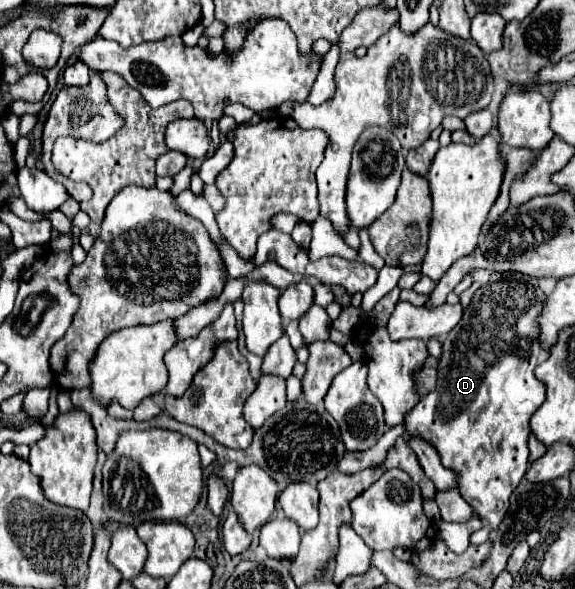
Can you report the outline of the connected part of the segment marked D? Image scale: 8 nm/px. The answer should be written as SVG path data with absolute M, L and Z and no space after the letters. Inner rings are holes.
M503 272L481 286L463 312L459 324L443 342L437 388L405 416L403 436L427 440L437 450L443 466L459 472L461 496L473 506L475 512L479 512L485 524L489 522L491 528L499 528L503 522L509 508L509 496L529 468L529 418L545 400L543 382L535 380L533 374L541 354L537 324L539 312L543 312L543 300L535 298L535 290L525 290L525 280L521 274ZM517 288L521 288L521 296L515 292Z

